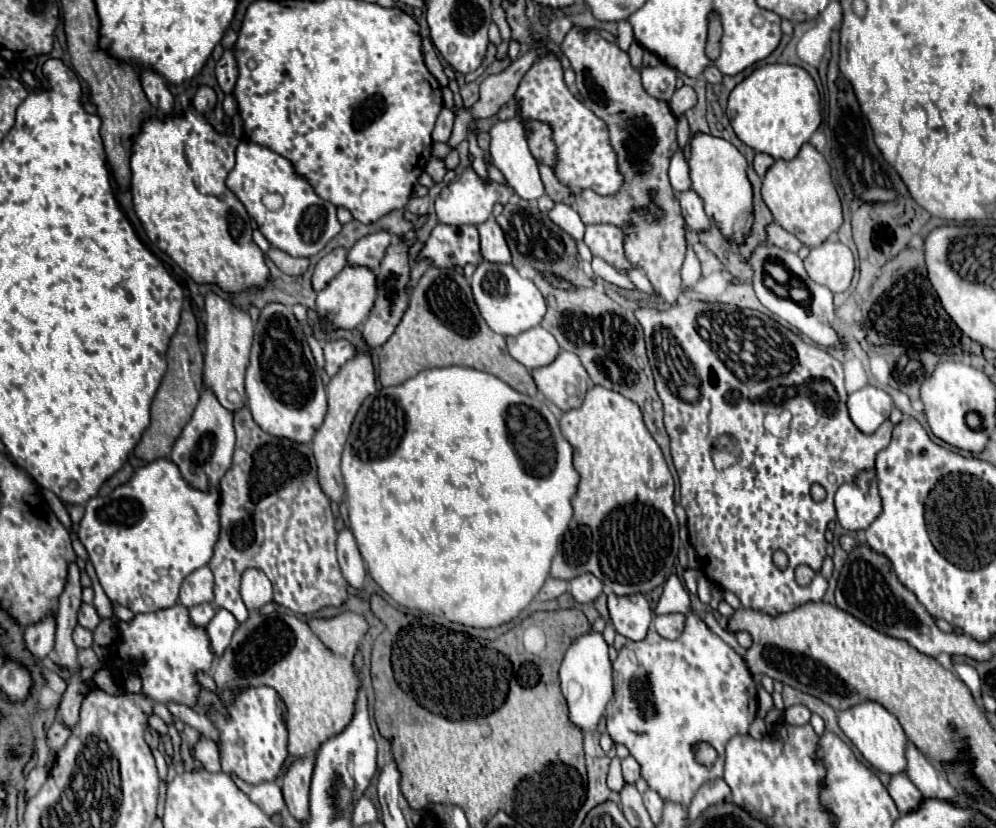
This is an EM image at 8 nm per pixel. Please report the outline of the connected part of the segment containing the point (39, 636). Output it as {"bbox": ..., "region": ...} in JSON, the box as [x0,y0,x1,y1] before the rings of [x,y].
{"bbox":[24,616,56,662],"region":[[[52,616],[44,618],[42,622],[30,624],[24,630],[24,644],[38,662],[54,648],[54,634],[56,634],[56,622]]]}

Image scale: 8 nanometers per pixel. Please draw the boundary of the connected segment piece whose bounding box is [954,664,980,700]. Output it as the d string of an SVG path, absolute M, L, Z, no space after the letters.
M954 664L954 672L956 672L956 676L972 690L972 694L974 694L974 698L976 700L980 700L980 684L978 684L978 672L972 668L972 666L968 666L968 664Z

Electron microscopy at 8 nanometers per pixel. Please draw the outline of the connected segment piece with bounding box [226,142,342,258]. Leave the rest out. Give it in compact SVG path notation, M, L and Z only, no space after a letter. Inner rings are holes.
M252 142L238 144L236 166L228 174L226 186L242 204L250 206L250 216L256 220L266 240L290 256L314 256L342 230L342 224L336 218L336 206L316 196L312 186L294 174L294 168L286 158L264 146ZM266 192L280 192L284 196L284 206L278 212L266 210L260 202L260 196Z

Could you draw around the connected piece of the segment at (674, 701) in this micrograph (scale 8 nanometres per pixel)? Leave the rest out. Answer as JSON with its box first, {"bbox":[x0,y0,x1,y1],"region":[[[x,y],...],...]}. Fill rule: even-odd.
{"bbox":[606,614,758,806],"region":[[[686,614],[686,628],[678,640],[666,640],[656,630],[648,630],[644,640],[628,640],[612,662],[614,670],[614,698],[608,702],[606,720],[608,734],[616,744],[624,744],[642,766],[642,776],[648,786],[668,802],[688,806],[698,788],[724,774],[724,748],[736,734],[748,734],[750,722],[758,712],[756,682],[748,672],[744,660],[722,638],[708,630],[698,614]],[[708,742],[718,750],[718,762],[706,768],[694,760],[692,744]]]}

